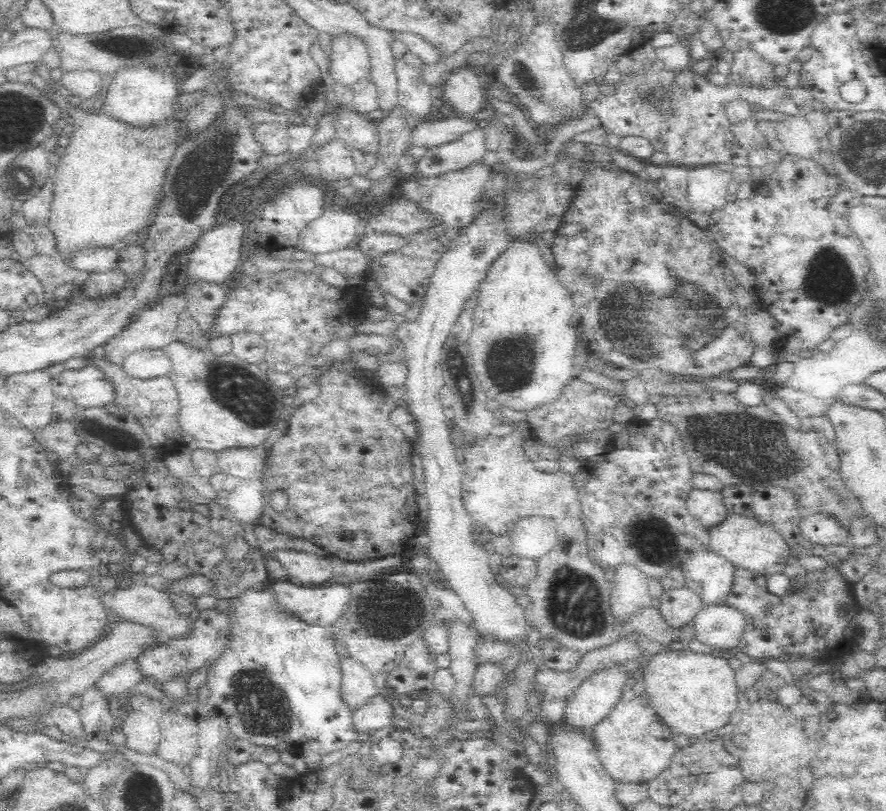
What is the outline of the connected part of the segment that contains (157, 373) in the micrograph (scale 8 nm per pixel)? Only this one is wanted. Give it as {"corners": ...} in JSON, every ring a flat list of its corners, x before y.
{"corners":[[144,349,129,354,121,367,132,378,150,380,167,374,170,370,170,359,162,354,162,349]]}

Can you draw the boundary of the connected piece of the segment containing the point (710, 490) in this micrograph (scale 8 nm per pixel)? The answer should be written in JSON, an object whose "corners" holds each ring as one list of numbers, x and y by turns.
{"corners":[[702,481,690,491,685,505,688,512,704,527,720,524,729,514,721,489]]}

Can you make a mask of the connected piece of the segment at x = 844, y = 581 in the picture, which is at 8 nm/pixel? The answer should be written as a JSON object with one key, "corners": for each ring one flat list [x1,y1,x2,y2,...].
{"corners":[[825,564,823,569,812,572,807,566,797,570,797,584,792,592,784,596,774,596,766,590,763,575,751,570,735,567,730,594,724,598,724,605,739,610,745,619,745,630,734,651,734,660,758,659,760,661,781,659,790,654,800,654,808,658,840,658,848,654,860,635,860,626,850,622,850,614,858,612,861,605,854,594,854,583,850,582,837,566]]}

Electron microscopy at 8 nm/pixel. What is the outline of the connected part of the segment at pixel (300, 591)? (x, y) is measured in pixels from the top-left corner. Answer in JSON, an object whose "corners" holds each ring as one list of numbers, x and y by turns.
{"corners":[[345,576,319,586,295,585,288,580,274,580,273,589,285,608,294,610,298,617,310,624,329,628,338,623,350,600,349,579]]}

